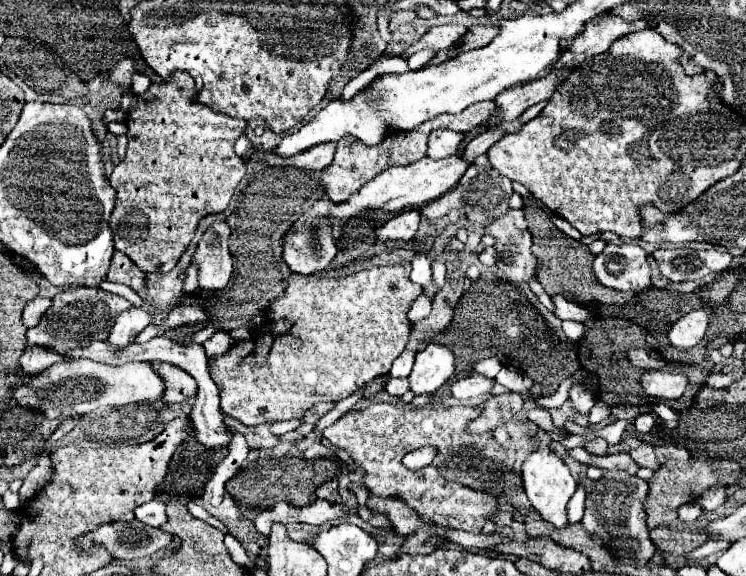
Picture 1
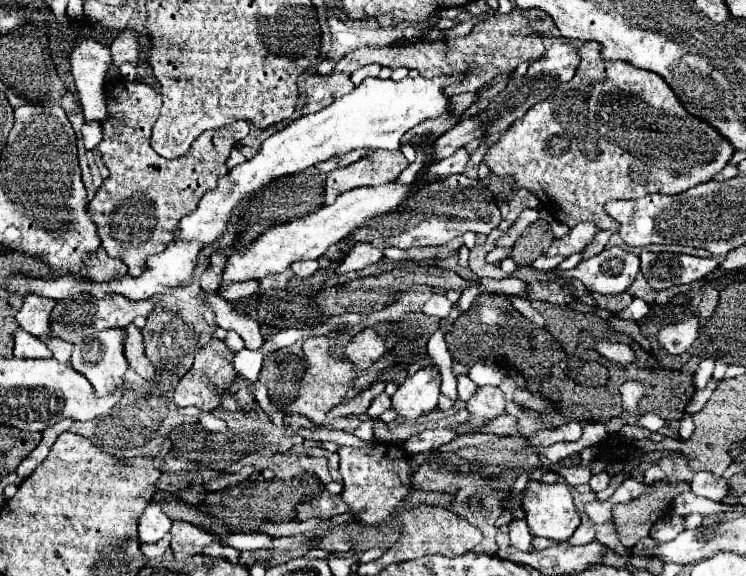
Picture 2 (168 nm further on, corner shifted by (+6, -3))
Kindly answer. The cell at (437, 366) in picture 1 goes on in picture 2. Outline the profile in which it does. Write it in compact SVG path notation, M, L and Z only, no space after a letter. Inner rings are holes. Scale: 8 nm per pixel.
M437 366L423 368L407 378L397 392L393 394L391 408L397 412L399 418L415 420L419 416L429 414L437 406L441 386L441 374Z

